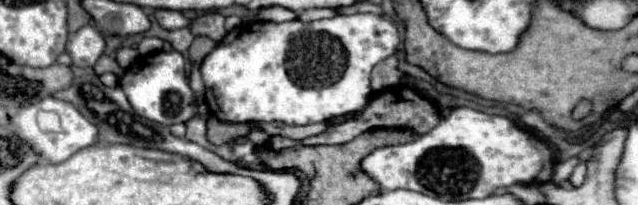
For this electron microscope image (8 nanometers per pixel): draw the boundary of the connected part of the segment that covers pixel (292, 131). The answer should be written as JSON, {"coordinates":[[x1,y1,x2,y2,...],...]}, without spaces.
{"coordinates":[[279,124,279,134,285,138,293,138,293,140,303,140,307,136,315,136,319,132,323,132,327,128,327,124,311,124,311,126,287,126,287,124]]}

